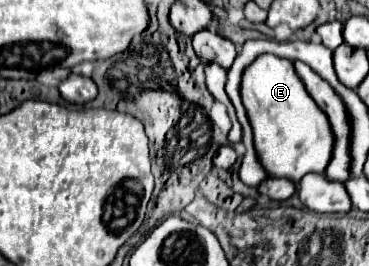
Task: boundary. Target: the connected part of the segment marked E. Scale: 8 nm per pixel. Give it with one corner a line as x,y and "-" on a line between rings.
270,53
260,55
244,71
240,95
254,131
258,161
270,177
286,177
298,183
306,173
324,173
332,155
334,135
328,117
298,79
292,61

